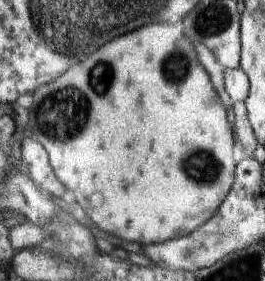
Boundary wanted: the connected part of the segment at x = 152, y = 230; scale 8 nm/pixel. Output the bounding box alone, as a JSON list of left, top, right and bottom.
[30,22,238,247]

